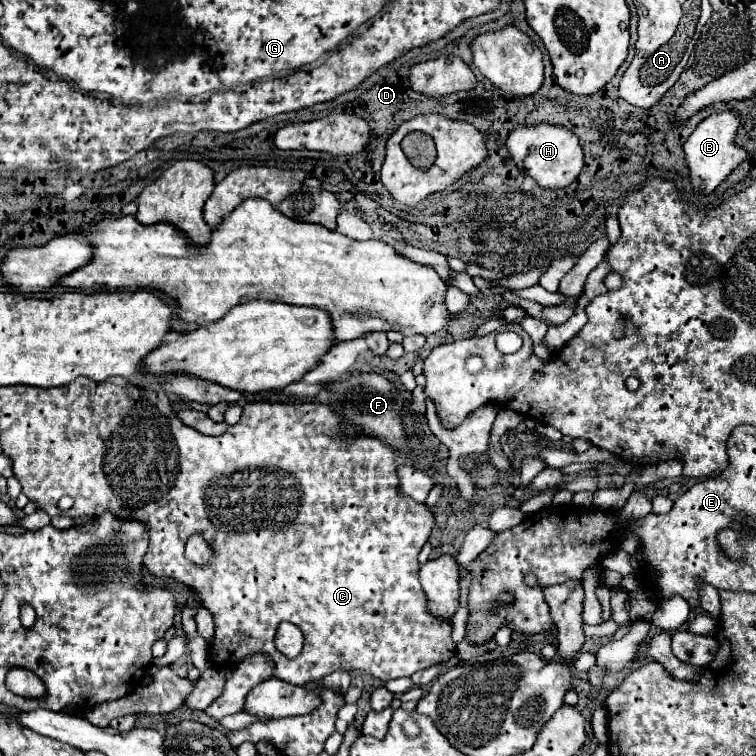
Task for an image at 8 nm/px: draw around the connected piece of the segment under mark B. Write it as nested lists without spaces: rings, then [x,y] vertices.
[[[720,111],[710,117],[706,117],[694,133],[688,137],[684,143],[684,155],[686,155],[686,165],[688,165],[688,175],[692,181],[692,187],[696,193],[710,195],[742,161],[746,161],[748,153],[744,149],[738,149],[734,145],[736,129],[740,125],[740,119],[732,111]]]

